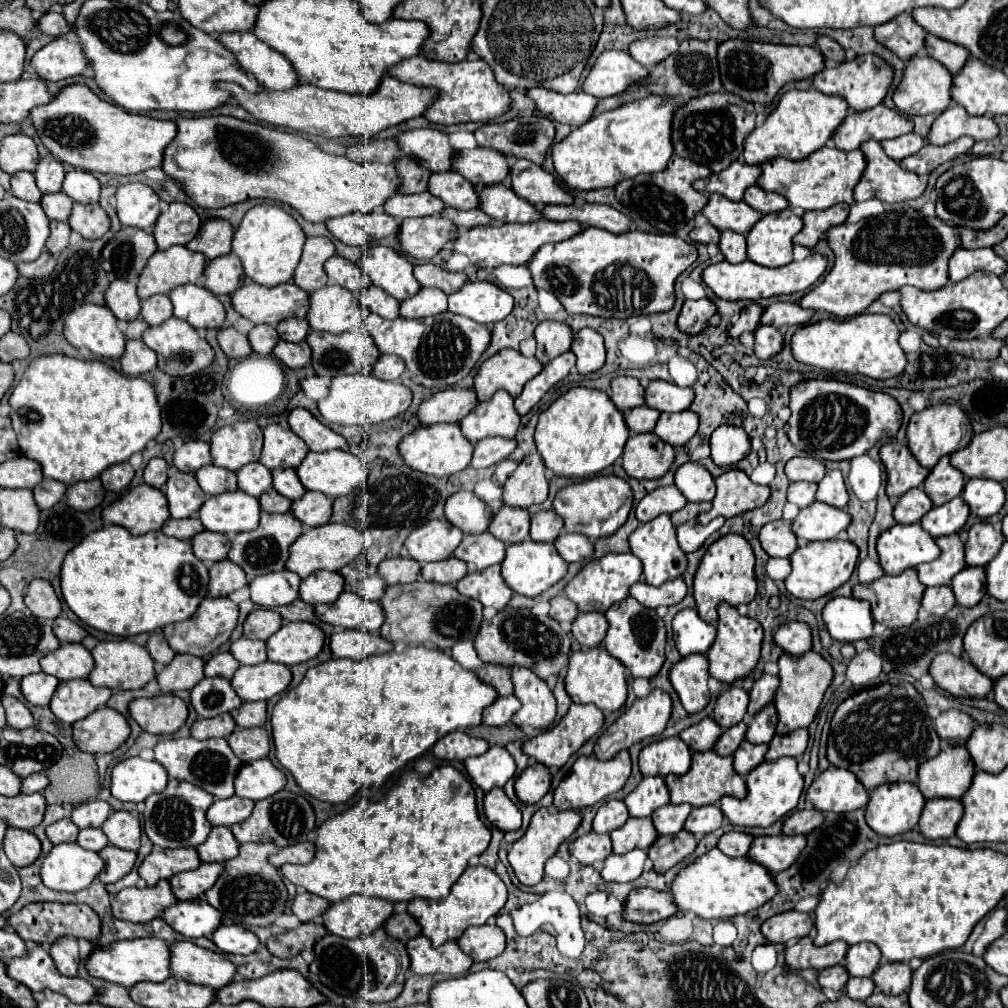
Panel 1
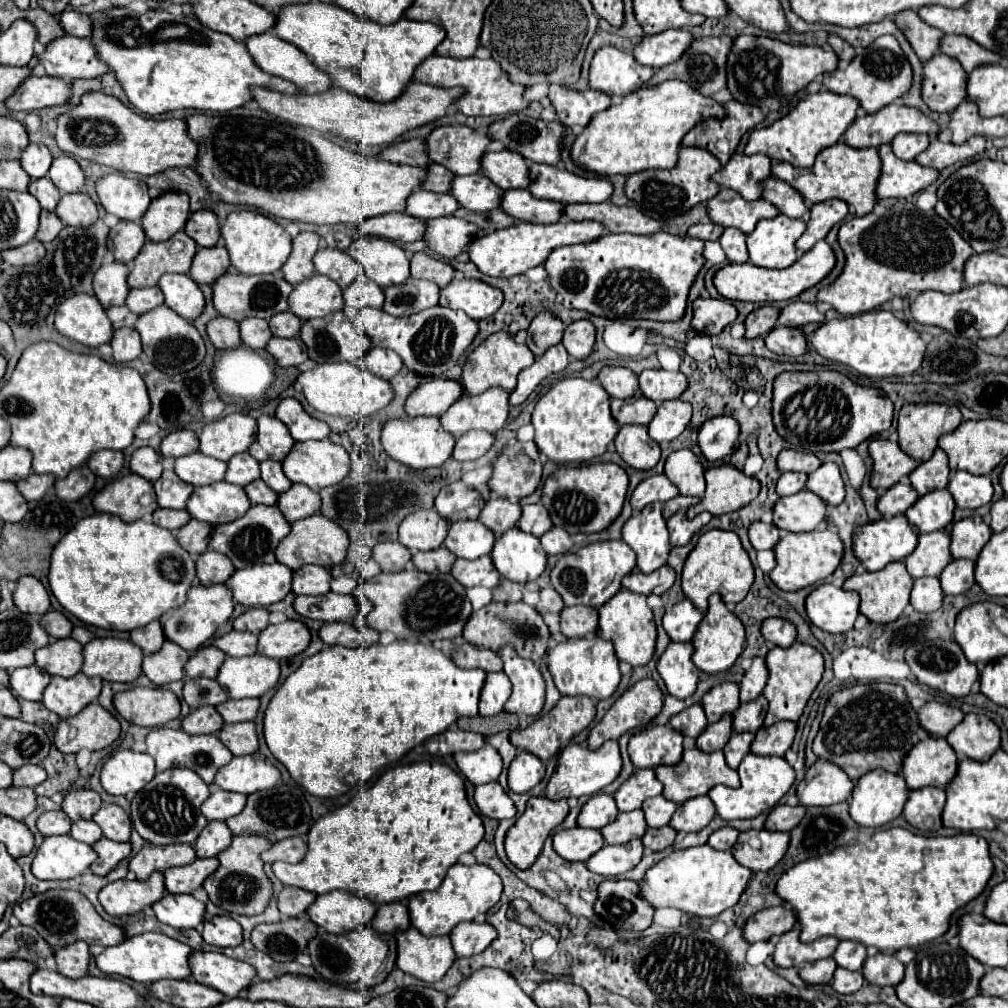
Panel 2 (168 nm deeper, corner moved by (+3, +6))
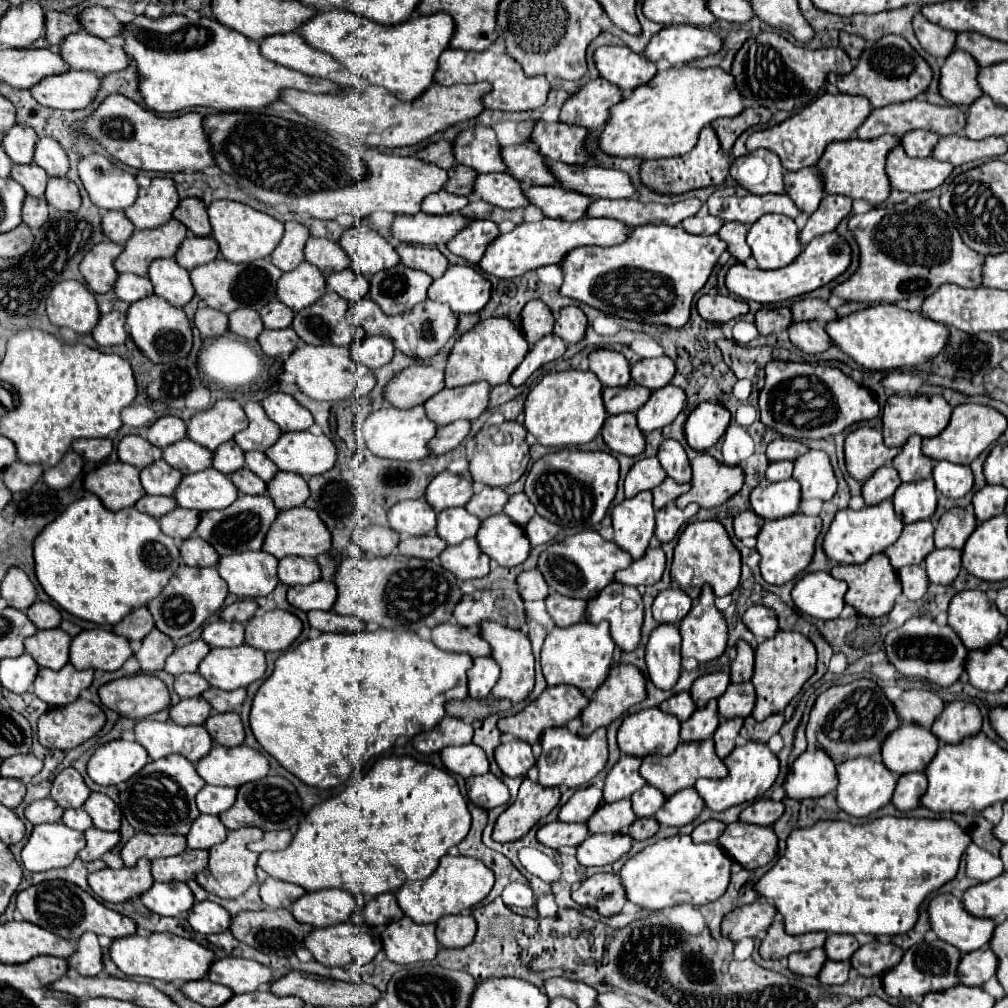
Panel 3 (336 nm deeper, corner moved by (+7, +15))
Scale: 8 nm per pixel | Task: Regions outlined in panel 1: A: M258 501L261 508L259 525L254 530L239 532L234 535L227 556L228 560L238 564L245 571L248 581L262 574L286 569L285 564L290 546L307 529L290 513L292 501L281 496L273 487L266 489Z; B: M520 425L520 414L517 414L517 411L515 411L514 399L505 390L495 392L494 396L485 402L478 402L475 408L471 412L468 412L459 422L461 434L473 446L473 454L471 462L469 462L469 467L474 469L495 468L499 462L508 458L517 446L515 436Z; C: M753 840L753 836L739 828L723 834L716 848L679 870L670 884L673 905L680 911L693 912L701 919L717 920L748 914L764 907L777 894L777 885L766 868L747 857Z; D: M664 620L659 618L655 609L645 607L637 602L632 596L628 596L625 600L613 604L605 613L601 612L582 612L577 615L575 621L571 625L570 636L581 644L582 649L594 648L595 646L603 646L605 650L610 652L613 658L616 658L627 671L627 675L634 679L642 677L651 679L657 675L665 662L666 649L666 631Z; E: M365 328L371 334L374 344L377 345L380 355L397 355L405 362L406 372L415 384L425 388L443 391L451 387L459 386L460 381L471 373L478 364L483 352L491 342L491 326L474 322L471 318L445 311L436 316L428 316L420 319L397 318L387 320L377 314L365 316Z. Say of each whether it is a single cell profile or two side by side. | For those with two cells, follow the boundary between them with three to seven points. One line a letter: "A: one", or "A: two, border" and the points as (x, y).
A: two, border (261, 511), (275, 512), (289, 513)
B: two, border (514, 439), (502, 436), (487, 436), (472, 443)
C: two, border (716, 848), (722, 853), (733, 857), (746, 857)
D: two, border (604, 613), (608, 627), (602, 640), (602, 645)
E: one

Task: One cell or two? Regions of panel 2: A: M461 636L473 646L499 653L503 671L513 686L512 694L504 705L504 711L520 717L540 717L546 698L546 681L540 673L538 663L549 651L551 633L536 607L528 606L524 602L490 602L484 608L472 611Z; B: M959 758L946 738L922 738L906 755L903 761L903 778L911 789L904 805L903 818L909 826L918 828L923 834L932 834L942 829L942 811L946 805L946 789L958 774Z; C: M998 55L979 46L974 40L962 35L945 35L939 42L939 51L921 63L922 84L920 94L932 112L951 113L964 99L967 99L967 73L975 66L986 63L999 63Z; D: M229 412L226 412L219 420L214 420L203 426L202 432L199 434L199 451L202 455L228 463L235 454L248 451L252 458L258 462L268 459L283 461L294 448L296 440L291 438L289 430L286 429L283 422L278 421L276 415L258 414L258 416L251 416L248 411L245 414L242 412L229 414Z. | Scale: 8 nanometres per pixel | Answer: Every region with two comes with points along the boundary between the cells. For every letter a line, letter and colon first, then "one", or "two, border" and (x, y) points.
A: two, border (498, 652), (505, 645), (509, 645), (520, 656), (537, 664)
B: two, border (945, 789), (934, 785), (926, 785), (911, 790)
C: two, border (939, 51), (953, 57), (966, 73)
D: two, border (256, 416), (257, 431), (248, 450)

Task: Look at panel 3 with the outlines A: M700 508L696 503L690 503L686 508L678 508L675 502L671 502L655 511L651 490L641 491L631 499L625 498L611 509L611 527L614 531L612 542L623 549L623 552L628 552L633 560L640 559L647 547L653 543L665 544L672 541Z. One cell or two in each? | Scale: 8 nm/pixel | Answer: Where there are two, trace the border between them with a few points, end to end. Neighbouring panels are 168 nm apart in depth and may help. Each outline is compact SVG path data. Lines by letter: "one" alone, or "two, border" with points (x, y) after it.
A: two, border (656, 511), (654, 513), (652, 538), (654, 542)

